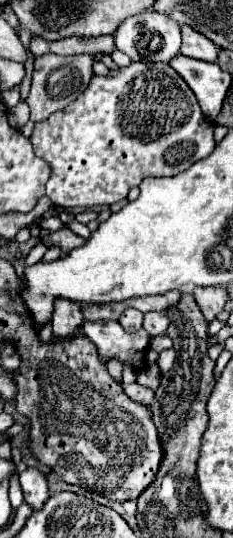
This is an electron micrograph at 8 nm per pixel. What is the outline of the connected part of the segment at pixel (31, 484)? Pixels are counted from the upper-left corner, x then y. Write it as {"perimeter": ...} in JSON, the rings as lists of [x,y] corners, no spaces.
{"perimeter":[[[26,467],[20,473],[20,485],[24,491],[24,501],[34,509],[40,509],[48,499],[48,481],[46,475],[36,467]]]}

